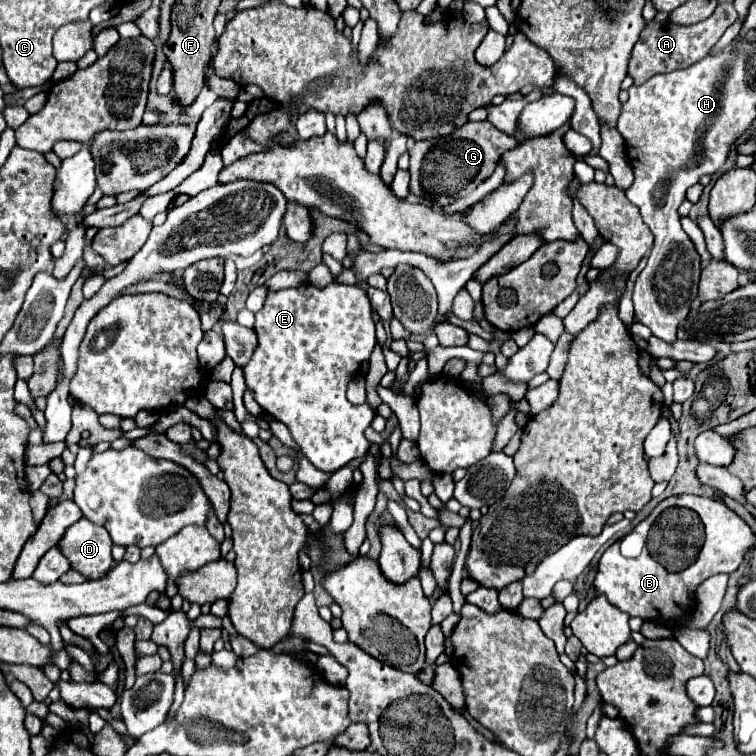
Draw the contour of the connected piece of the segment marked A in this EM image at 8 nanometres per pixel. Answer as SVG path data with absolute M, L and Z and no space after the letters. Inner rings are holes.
M718 4L710 18L706 18L704 22L692 24L692 26L680 26L674 22L656 22L656 20L646 22L638 42L634 44L634 50L632 50L632 56L628 62L630 64L628 76L632 76L636 86L640 86L656 74L692 66L696 60L704 58L712 50L712 46L720 40L724 30L730 24L734 24L736 20L738 20L738 12L734 10L732 4Z

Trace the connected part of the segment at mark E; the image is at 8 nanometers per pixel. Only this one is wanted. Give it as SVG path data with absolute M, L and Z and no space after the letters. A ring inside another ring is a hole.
M332 283L324 288L302 284L298 288L270 292L266 304L256 312L254 330L258 334L258 346L252 360L244 366L246 388L252 390L254 400L276 420L284 422L294 440L300 444L308 460L322 472L336 472L350 460L362 458L368 450L364 430L370 426L374 412L368 404L352 406L346 400L346 386L358 368L370 358L376 346L372 308L362 290L356 286Z

